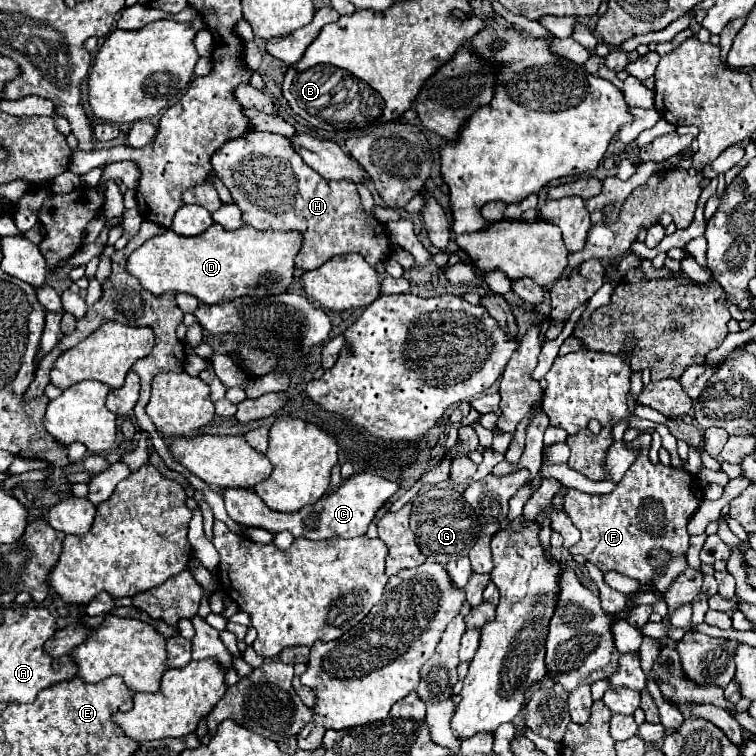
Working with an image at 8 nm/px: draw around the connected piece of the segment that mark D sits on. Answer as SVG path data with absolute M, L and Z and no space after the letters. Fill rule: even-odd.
M213 223L211 229L203 231L199 237L179 237L177 233L163 233L145 241L139 249L135 249L127 259L127 271L135 275L143 289L161 295L165 291L173 293L189 293L203 303L219 303L225 299L237 297L265 297L285 293L293 283L295 273L295 257L301 249L303 237L297 231L255 231L247 225L239 229L225 231L219 223Z

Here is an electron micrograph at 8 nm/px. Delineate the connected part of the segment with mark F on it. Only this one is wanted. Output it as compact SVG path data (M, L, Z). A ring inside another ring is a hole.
M649 433L639 435L627 445L631 449L639 449L639 457L613 493L587 495L579 493L577 489L567 489L565 511L569 513L573 525L581 531L579 543L571 547L569 553L583 555L589 563L597 565L601 573L617 571L625 577L637 579L639 583L653 581L659 591L665 591L667 585L671 585L671 581L687 567L687 523L701 501L699 479L685 469L653 465L647 457L647 451L651 447ZM657 547L667 549L673 555L673 561L665 567L663 575L655 575L655 569L651 569L649 565L649 551Z

